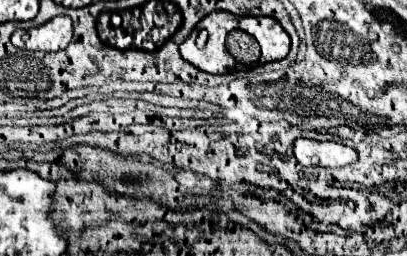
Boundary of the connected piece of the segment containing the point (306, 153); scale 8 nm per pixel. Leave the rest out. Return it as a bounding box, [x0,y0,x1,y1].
[294,139,358,167]

